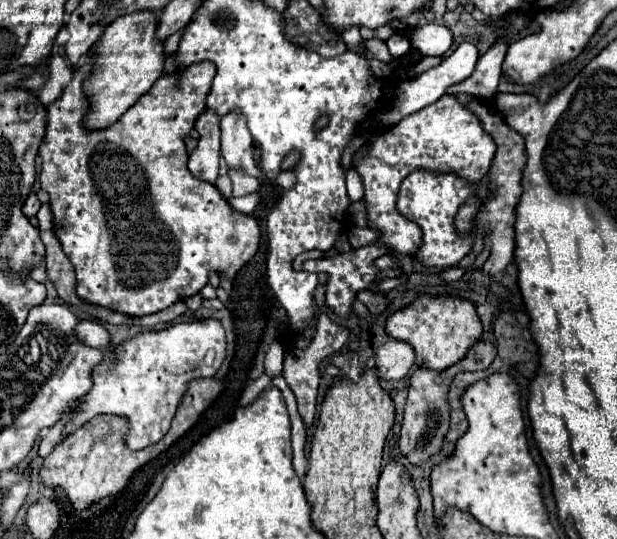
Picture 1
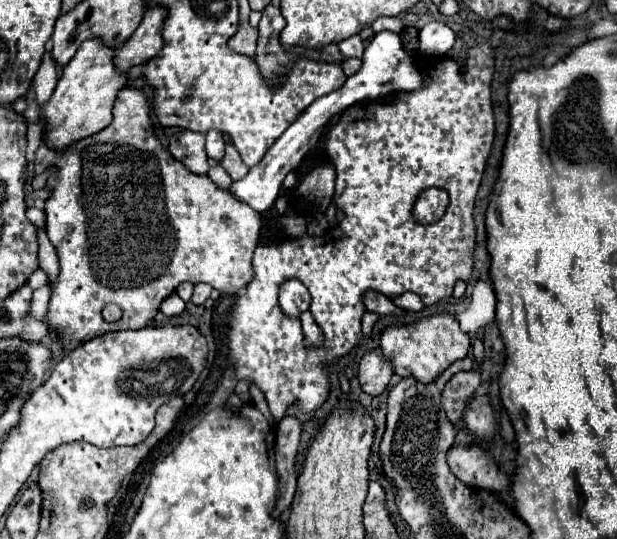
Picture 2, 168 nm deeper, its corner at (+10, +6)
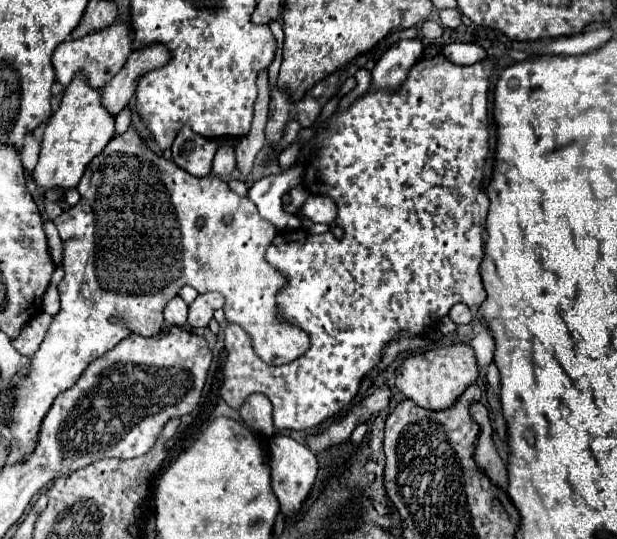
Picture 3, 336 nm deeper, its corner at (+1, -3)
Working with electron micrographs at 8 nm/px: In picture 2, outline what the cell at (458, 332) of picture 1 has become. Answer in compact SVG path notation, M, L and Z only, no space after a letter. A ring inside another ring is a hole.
M436 314L420 318L410 326L386 328L380 338L380 350L392 364L394 374L400 378L416 378L420 384L430 384L448 368L448 364L454 364L456 360L468 356L470 338L460 330L458 322L450 314Z

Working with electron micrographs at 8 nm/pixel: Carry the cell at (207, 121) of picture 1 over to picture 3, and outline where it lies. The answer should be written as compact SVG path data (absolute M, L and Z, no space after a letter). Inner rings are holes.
M189 127L181 129L171 151L173 161L195 177L207 177L211 173L213 155L217 151L217 141L193 133Z

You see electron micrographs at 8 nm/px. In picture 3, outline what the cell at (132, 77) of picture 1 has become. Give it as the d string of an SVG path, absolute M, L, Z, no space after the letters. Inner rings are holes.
M79 71L73 81L67 85L59 109L51 115L47 121L43 141L41 141L41 153L37 167L33 171L33 177L39 187L43 189L69 189L75 187L87 167L87 163L103 151L103 147L109 143L109 139L115 133L115 117L109 115L109 111L101 105L101 89L95 89L89 85L83 71Z

